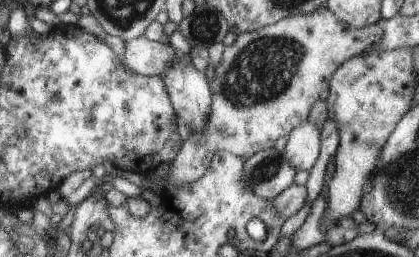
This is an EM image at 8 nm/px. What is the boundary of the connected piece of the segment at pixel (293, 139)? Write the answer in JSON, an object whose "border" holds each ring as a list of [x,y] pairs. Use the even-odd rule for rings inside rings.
{"border":[[[304,120],[287,135],[284,158],[296,172],[310,170],[316,162],[320,144],[319,134],[315,124]]]}

